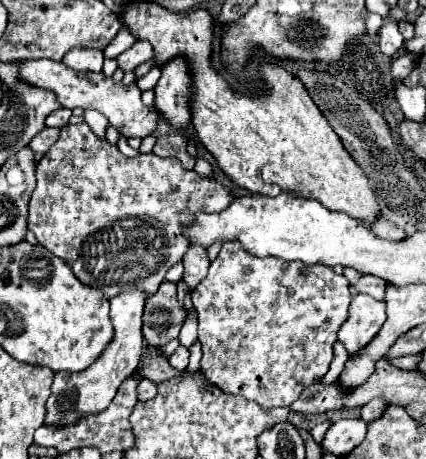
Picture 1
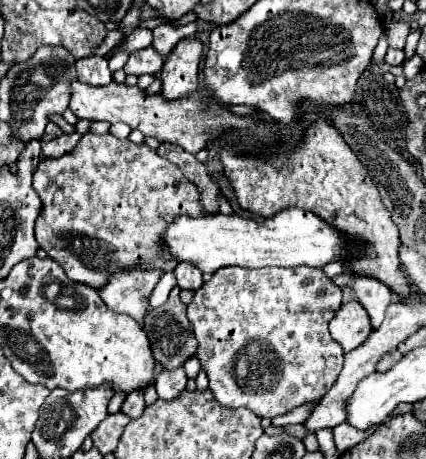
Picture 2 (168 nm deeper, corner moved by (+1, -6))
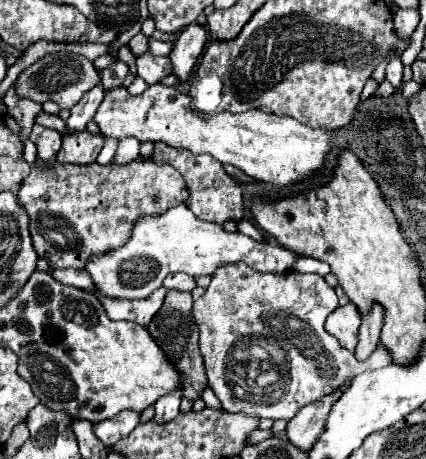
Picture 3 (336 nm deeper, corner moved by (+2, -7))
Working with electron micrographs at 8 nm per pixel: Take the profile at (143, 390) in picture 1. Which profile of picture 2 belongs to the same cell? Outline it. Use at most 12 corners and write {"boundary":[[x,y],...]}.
{"boundary":[[131,392],[121,412],[139,418],[145,410],[143,394]]}

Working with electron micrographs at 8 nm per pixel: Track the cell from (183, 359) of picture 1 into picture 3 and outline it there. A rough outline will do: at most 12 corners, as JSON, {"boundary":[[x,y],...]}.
{"boundary":[[182,391],[162,395],[154,409],[156,421],[174,419]]}

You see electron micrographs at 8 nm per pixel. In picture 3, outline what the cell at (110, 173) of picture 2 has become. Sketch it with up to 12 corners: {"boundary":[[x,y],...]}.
{"boundary":[[42,163],[18,199],[52,269],[86,269],[140,217],[188,203],[182,175]]}

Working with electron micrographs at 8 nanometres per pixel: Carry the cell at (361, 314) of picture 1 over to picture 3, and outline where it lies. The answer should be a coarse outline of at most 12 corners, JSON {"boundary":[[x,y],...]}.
{"boundary":[[354,303],[334,309],[326,331],[354,353],[360,311]]}

